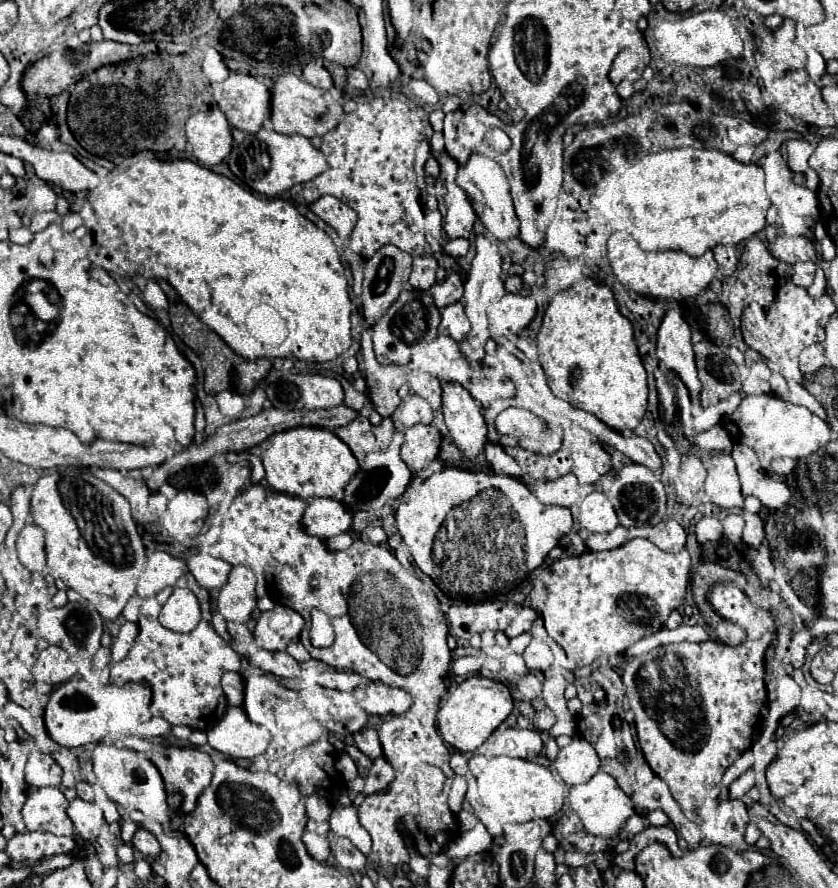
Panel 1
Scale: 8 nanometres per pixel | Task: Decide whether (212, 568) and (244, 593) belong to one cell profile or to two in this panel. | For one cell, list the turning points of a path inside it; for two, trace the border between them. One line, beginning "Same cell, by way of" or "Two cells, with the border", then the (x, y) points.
Two cells, with the border (217, 591), (227, 582), (227, 577), (230, 573), (231, 567)

